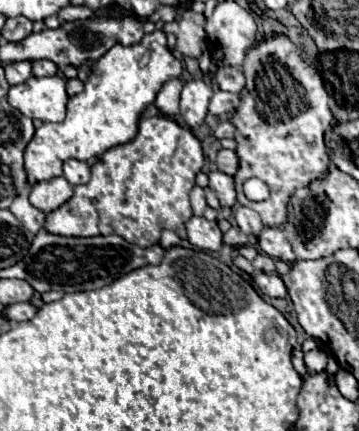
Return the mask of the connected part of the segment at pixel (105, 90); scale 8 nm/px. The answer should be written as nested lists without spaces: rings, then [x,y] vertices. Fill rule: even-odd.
[[[154,30],[146,34],[138,44],[134,46],[112,46],[102,58],[98,58],[90,66],[90,74],[84,82],[84,90],[80,94],[70,96],[68,100],[68,110],[66,110],[66,120],[62,122],[44,122],[32,142],[28,144],[24,152],[24,162],[26,162],[26,172],[28,172],[28,182],[42,182],[42,180],[52,180],[56,176],[62,176],[62,164],[64,160],[88,160],[92,156],[102,156],[108,148],[126,144],[136,138],[138,134],[138,120],[142,110],[154,102],[158,90],[162,88],[164,82],[172,78],[182,76],[182,64],[172,56],[172,52],[166,46],[166,34],[162,30]]]

